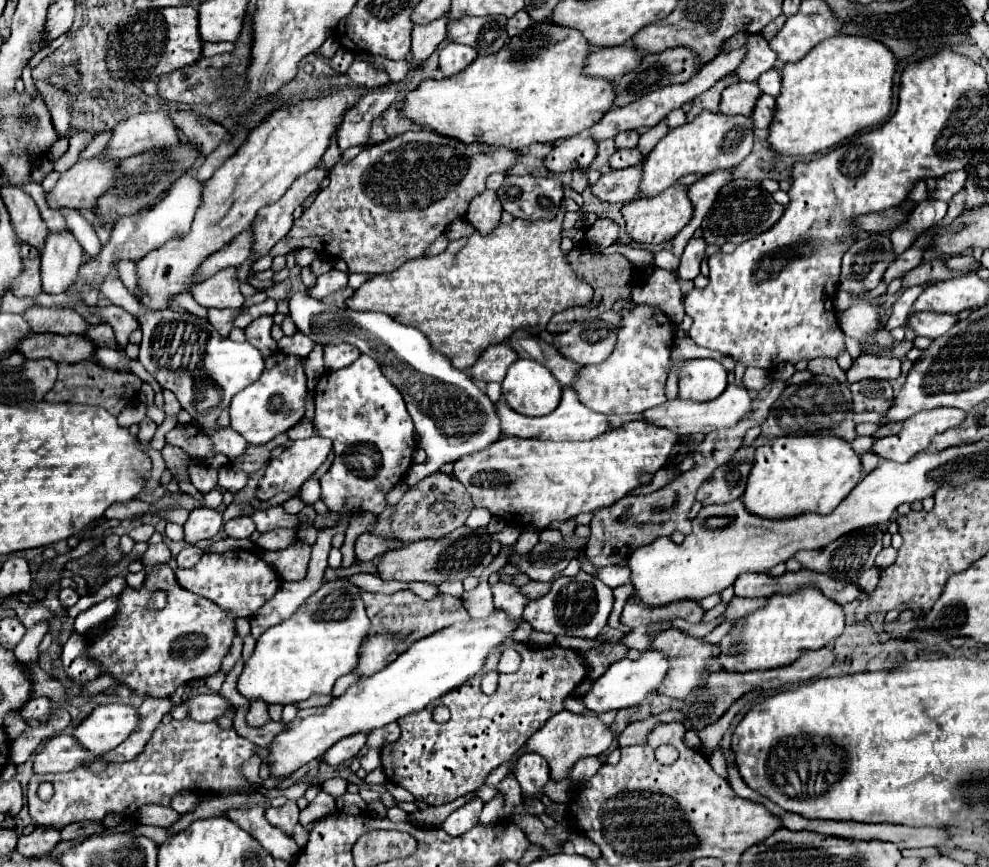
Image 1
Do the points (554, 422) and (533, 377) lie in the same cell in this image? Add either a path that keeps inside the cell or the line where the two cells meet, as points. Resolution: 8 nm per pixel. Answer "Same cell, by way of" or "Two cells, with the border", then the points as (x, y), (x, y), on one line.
Two cells, with the border (503, 399), (513, 411), (521, 415), (540, 417), (552, 413), (559, 406), (565, 387)

